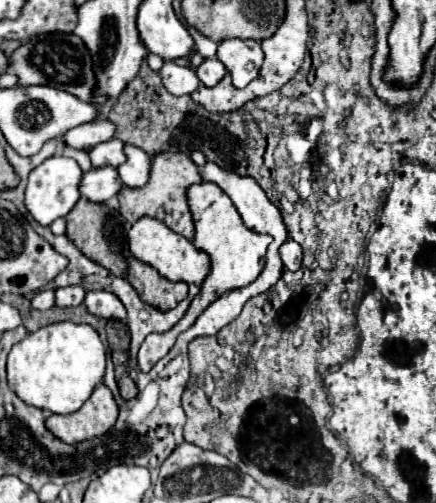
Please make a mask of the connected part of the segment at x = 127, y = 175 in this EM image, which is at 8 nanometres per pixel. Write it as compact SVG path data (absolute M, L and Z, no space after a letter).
M126 144L124 152L126 152L126 162L118 166L120 180L130 188L144 186L148 182L148 172L150 172L150 156L140 148L134 148L132 144Z

